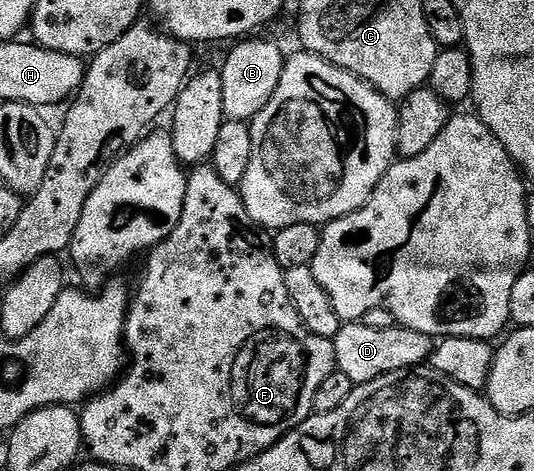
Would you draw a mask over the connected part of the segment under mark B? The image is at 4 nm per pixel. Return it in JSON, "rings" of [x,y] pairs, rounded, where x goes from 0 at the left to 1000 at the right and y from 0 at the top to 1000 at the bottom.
{"rings":[[[461,79],[440,89],[438,100],[423,117],[423,127],[412,136],[416,170],[419,172],[419,246],[451,261],[472,257],[509,214],[509,197],[524,180],[532,115],[513,91],[498,83]]]}

